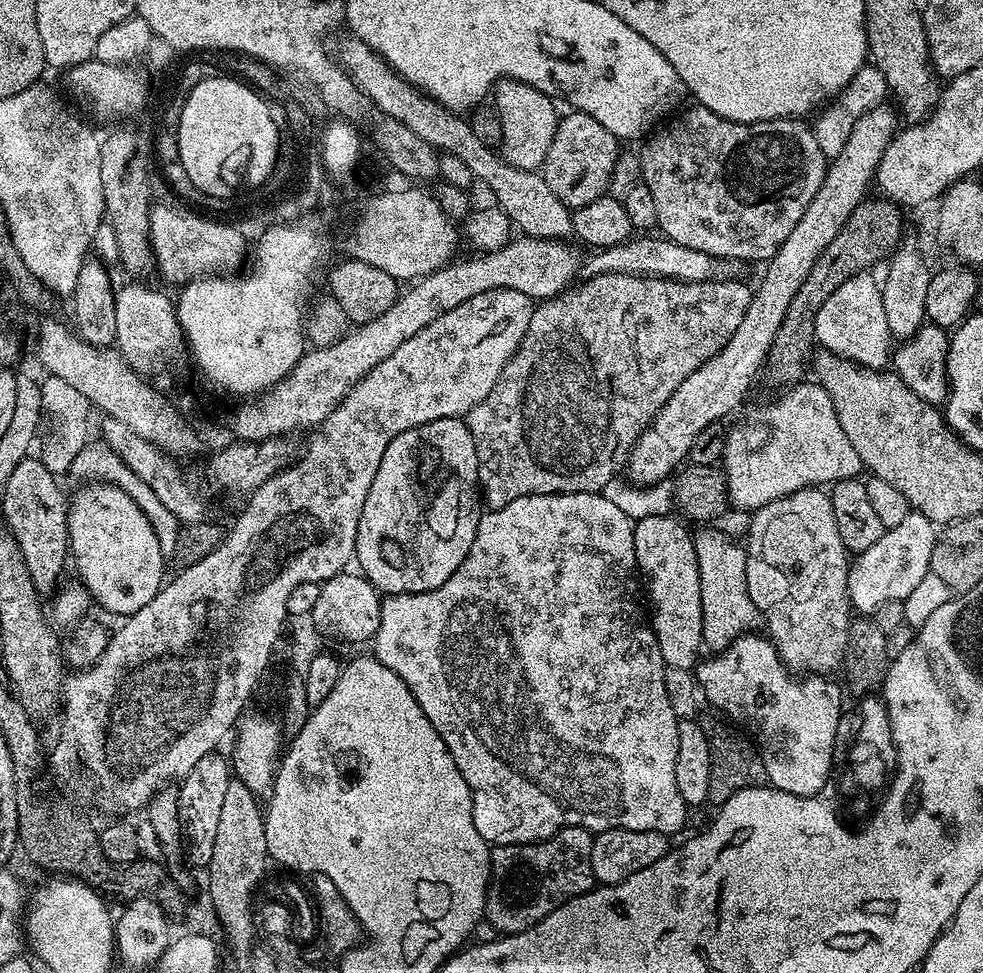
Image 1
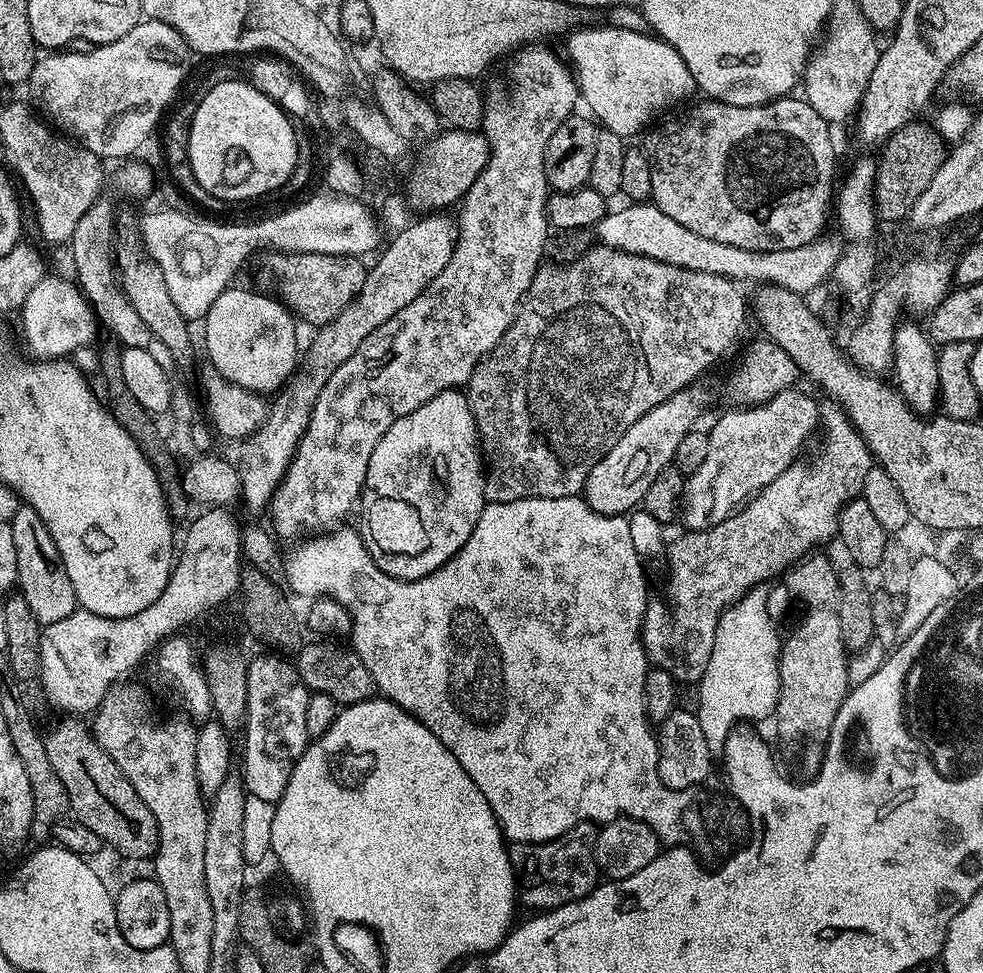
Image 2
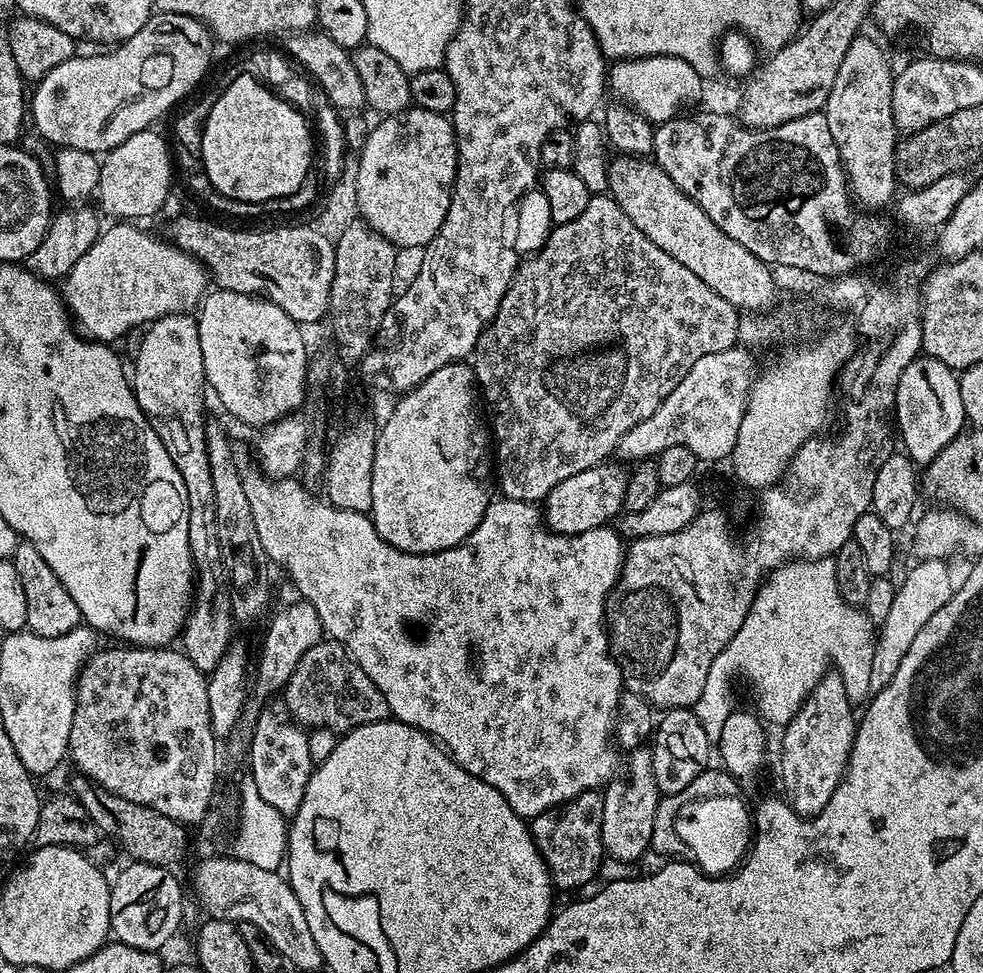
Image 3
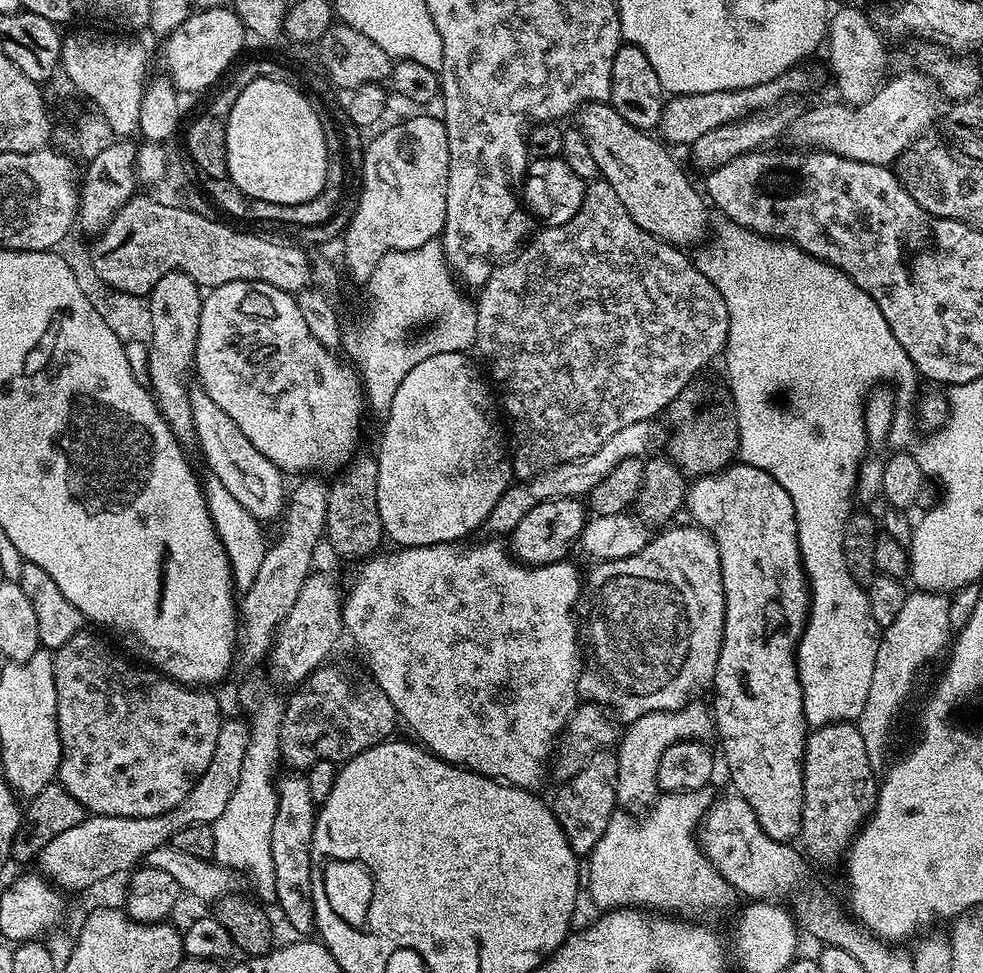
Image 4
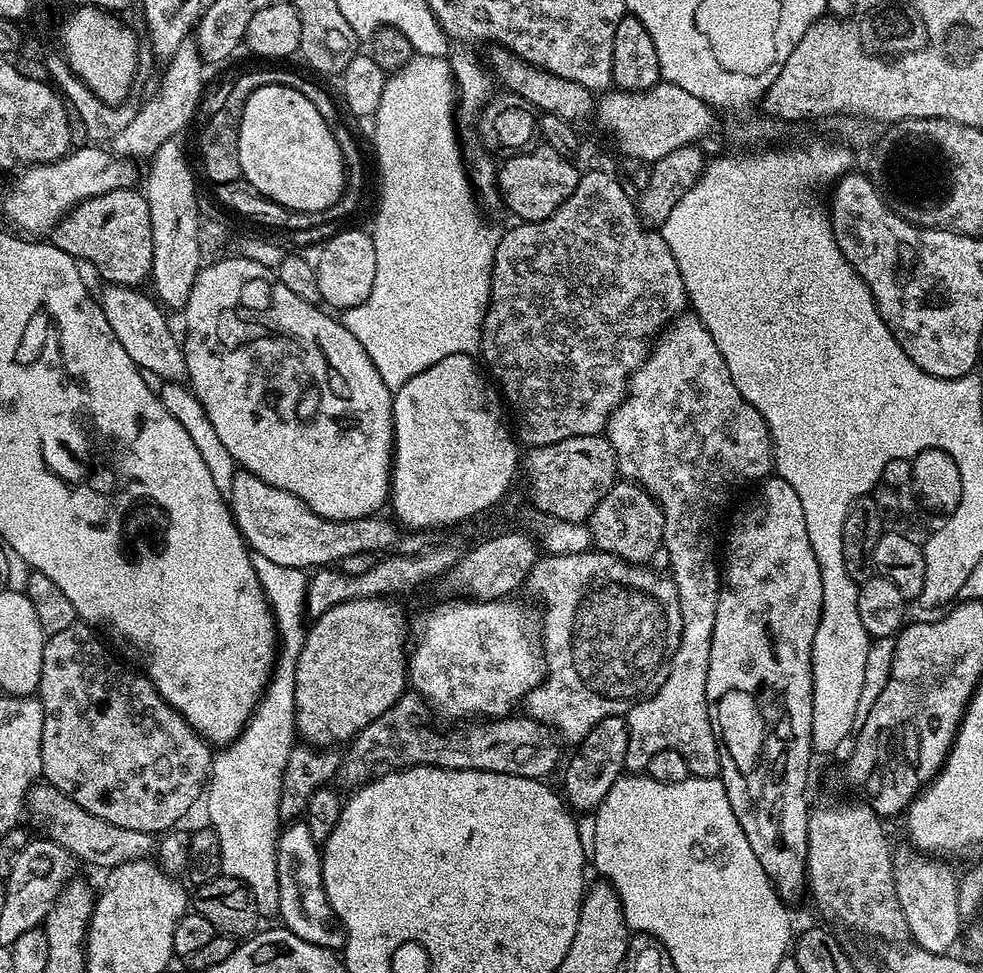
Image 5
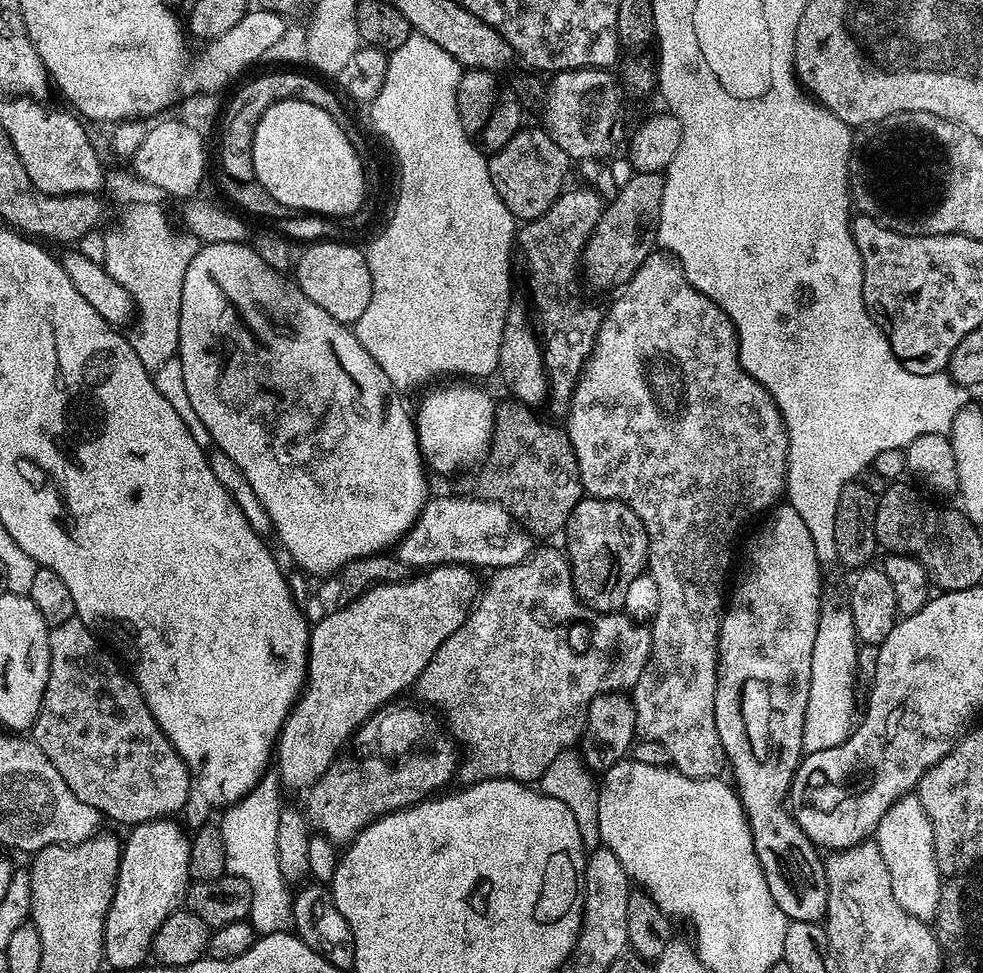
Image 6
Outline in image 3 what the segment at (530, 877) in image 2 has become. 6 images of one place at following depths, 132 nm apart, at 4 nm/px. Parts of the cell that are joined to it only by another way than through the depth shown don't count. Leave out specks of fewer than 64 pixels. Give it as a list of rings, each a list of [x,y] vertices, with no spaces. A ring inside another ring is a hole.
[[[599,791],[578,794],[559,810],[531,817],[532,838],[542,854],[553,885],[560,888],[584,888],[600,876],[600,865],[606,853],[602,842],[602,802]]]

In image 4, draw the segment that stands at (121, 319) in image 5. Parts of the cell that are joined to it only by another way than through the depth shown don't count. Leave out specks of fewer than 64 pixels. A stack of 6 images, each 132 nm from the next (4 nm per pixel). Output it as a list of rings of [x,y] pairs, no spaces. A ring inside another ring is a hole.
[[[189,387],[188,397],[190,414],[194,414],[198,449],[208,463],[207,471],[218,478],[218,482],[222,482],[222,486],[230,490],[230,495],[242,502],[242,506],[246,506],[246,510],[250,510],[256,520],[267,522],[275,516],[277,519],[286,507],[285,473],[274,466],[274,462],[270,462],[270,458],[266,458],[266,454],[262,454],[262,450],[258,450],[258,446],[254,446],[254,442],[246,438],[246,434],[242,434],[238,422],[234,422],[234,418],[230,418],[230,414],[226,414],[222,406],[217,406],[214,398],[210,398],[204,388]]]

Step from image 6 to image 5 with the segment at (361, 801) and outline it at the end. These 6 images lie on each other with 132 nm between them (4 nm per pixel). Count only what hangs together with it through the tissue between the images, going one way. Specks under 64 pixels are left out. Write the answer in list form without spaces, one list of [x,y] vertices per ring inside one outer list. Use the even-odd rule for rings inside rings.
[[[405,691],[398,702],[394,702],[394,706],[382,714],[382,718],[374,718],[374,722],[370,722],[370,726],[363,728],[355,740],[347,745],[348,753],[343,753],[339,779],[344,779],[351,786],[359,786],[378,776],[385,776],[388,772],[399,772],[401,768],[434,766],[544,780],[556,767],[556,771],[561,767],[562,741],[556,735],[556,729],[527,714],[484,718],[463,726],[448,726],[448,729],[439,728],[435,722],[428,701],[416,695],[415,691]]]

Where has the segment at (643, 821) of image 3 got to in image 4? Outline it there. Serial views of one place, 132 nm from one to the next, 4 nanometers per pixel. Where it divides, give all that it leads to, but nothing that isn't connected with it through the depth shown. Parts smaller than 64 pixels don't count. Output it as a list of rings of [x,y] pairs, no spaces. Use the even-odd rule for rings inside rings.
[[[699,698],[689,700],[677,712],[651,712],[642,718],[631,721],[623,729],[618,747],[615,749],[618,758],[617,805],[629,814],[640,814],[651,808],[658,799],[656,787],[658,762],[662,762],[662,754],[666,754],[666,749],[669,746],[674,746],[674,742],[682,742],[683,740],[708,742],[713,739],[713,736],[712,709],[705,701],[703,704]]]

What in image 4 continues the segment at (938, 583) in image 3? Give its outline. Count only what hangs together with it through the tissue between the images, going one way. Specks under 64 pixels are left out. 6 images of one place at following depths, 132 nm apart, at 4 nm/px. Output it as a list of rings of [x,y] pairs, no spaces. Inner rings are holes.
[[[919,590],[909,591],[906,602],[902,602],[902,610],[890,626],[886,626],[879,633],[876,642],[876,657],[874,658],[874,675],[870,678],[870,691],[866,694],[866,706],[862,706],[862,714],[858,721],[858,727],[862,734],[862,742],[866,742],[868,756],[873,762],[880,762],[884,756],[884,747],[888,744],[888,731],[892,728],[892,719],[896,711],[904,704],[920,667],[927,660],[932,660],[940,651],[943,653],[949,647],[950,635],[948,631],[952,628],[952,608],[948,605],[949,597],[938,592],[921,592]]]

